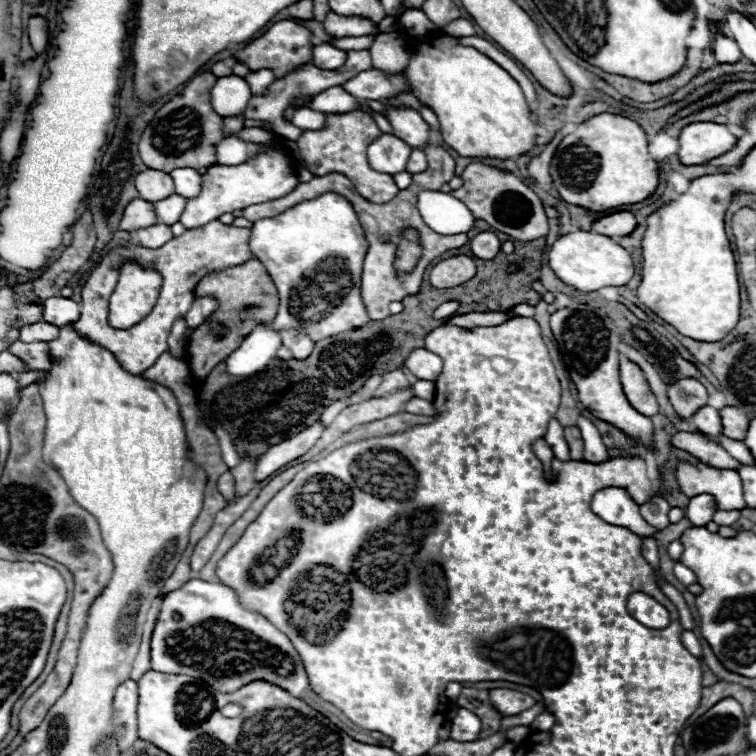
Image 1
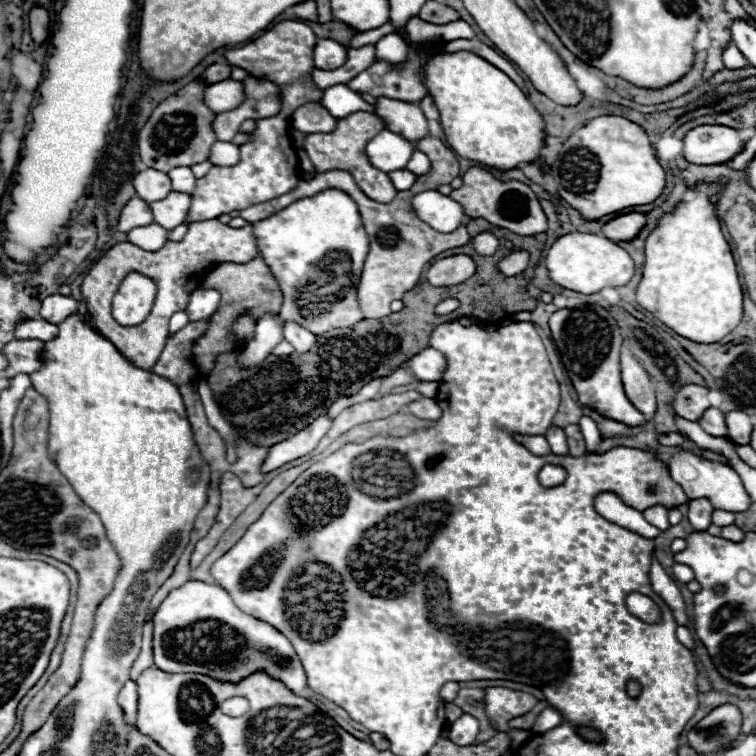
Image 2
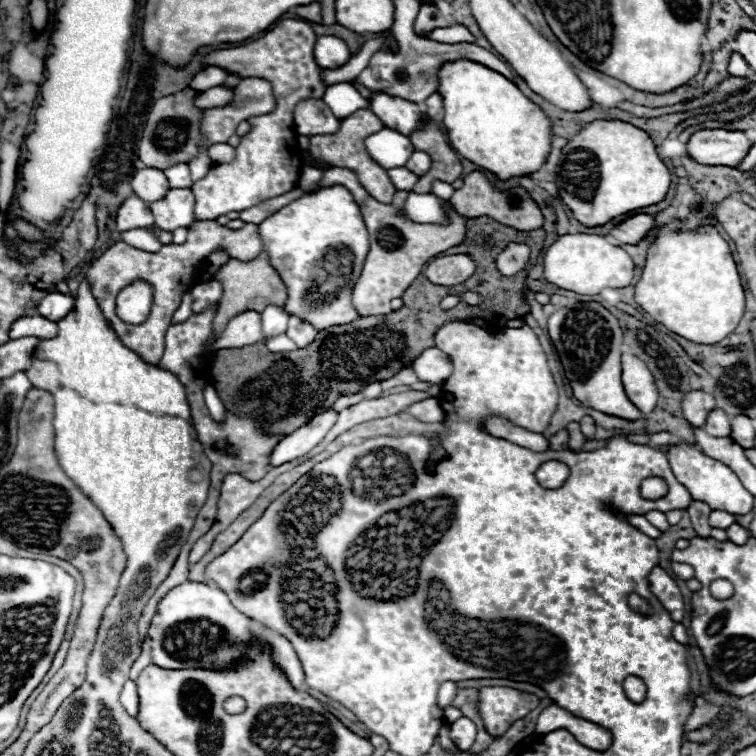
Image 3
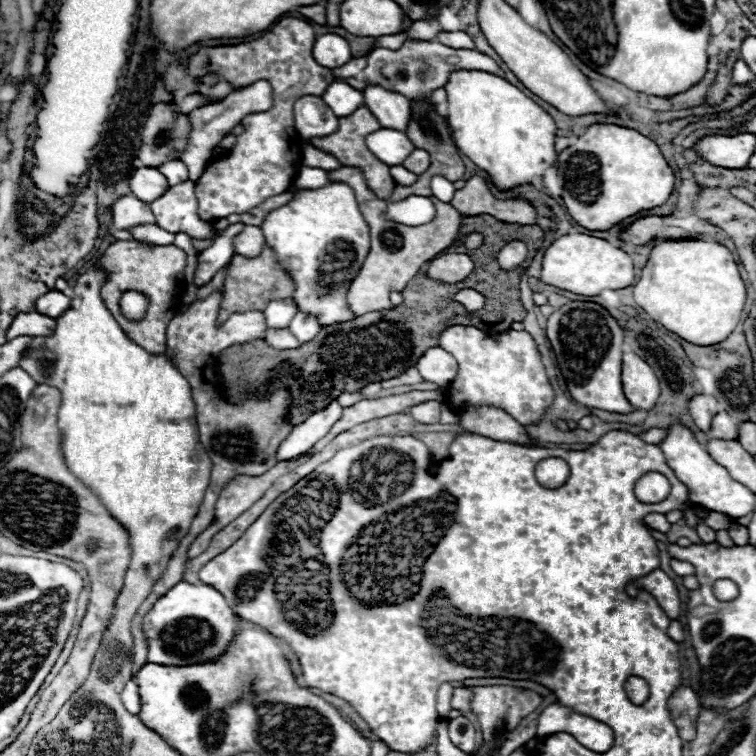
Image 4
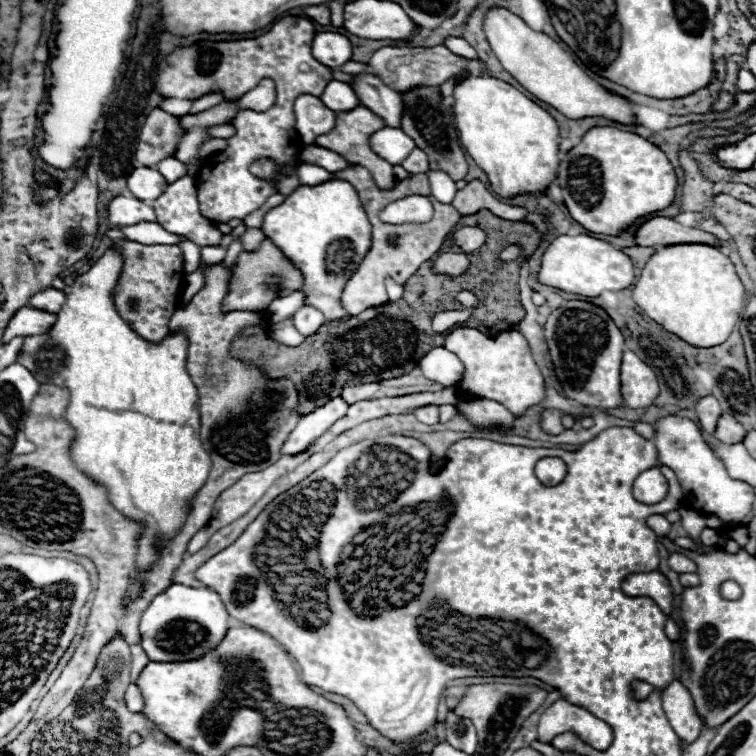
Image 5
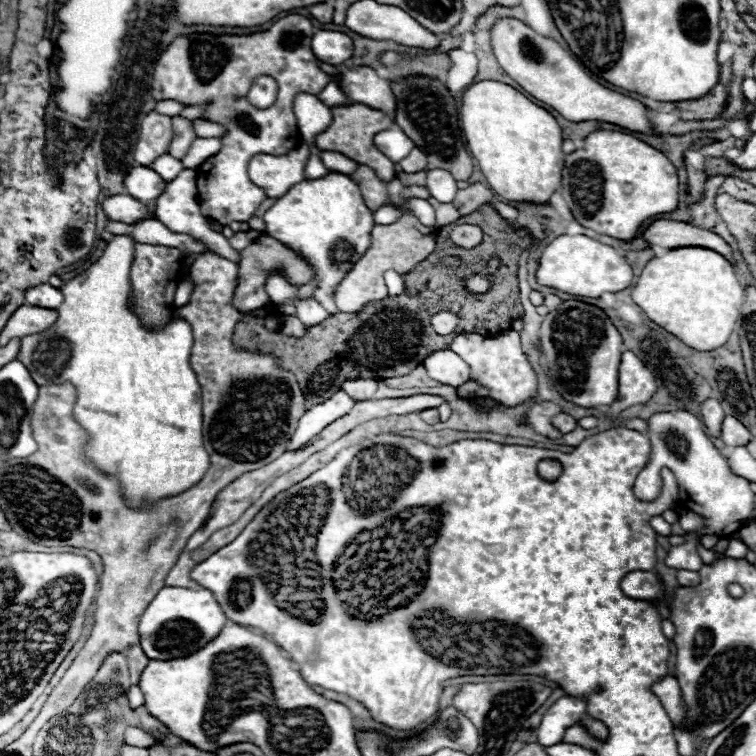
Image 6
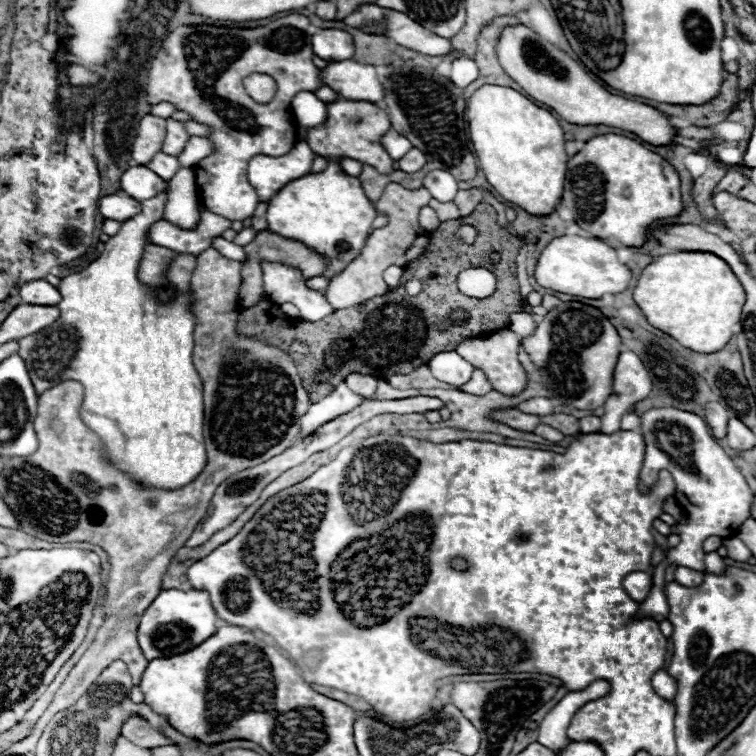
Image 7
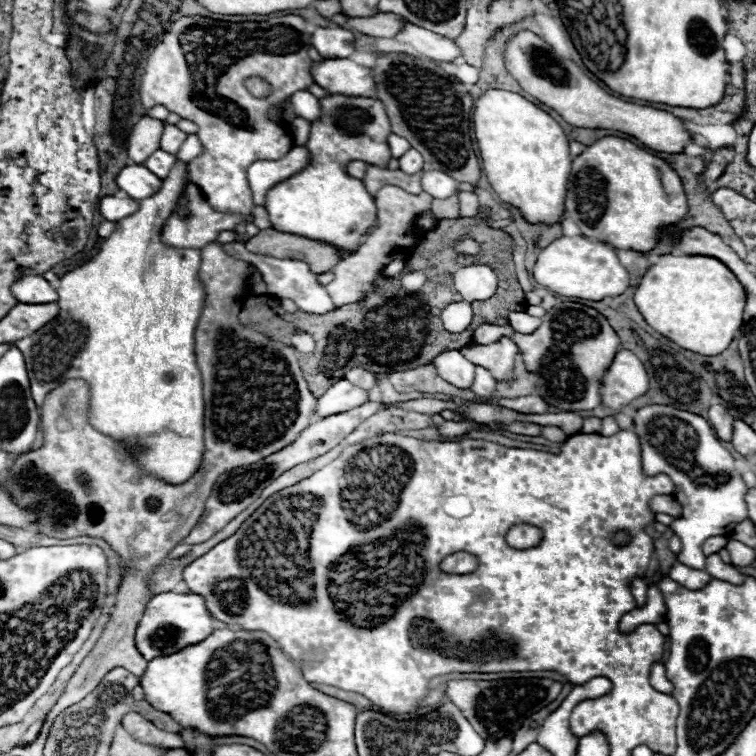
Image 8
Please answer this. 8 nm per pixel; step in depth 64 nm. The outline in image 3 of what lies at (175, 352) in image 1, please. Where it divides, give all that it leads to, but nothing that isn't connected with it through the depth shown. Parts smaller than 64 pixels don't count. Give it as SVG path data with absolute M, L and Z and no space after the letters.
M189 291L183 296L180 307L174 313L172 324L182 323L192 314L192 301L191 291Z

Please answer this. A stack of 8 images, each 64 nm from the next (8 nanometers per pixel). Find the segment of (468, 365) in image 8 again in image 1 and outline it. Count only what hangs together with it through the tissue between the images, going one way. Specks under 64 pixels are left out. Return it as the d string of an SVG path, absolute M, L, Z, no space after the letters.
M418 348L408 356L404 366L418 378L418 380L436 380L436 376L442 372L442 358L434 352L428 352L426 348Z

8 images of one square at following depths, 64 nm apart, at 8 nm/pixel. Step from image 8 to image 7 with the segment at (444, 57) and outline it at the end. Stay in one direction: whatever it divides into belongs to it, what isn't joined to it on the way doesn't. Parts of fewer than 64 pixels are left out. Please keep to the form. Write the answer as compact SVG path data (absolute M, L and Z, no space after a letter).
M376 4L362 6L362 14L354 14L354 16L350 14L348 18L344 18L344 24L360 28L364 24L364 18L388 20L386 36L394 38L400 46L406 46L406 48L416 50L420 54L448 56L452 52L450 40L426 30L424 26L410 20L406 14L400 14L400 12L394 12L394 10L388 10L388 8L380 8Z

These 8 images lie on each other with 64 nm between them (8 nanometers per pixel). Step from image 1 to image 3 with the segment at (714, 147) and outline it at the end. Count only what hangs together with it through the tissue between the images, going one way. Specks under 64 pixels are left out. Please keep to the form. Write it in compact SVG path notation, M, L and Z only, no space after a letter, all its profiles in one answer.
M700 130L690 138L686 150L700 164L736 168L740 158L748 154L750 146L752 142L744 132Z

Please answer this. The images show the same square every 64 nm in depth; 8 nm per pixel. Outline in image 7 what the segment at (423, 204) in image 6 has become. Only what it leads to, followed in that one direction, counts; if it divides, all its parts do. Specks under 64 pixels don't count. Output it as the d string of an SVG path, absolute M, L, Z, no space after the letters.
M426 206L426 208L420 210L420 226L422 228L426 228L428 232L432 232L432 230L436 230L438 224L440 224L440 220L436 218L436 212L430 206Z

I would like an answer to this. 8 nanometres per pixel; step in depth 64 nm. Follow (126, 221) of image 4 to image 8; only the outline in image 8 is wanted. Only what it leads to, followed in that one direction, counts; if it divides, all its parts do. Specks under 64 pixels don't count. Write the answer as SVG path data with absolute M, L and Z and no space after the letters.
M104 196L98 204L98 210L102 218L110 222L118 222L138 210L138 202L128 196Z

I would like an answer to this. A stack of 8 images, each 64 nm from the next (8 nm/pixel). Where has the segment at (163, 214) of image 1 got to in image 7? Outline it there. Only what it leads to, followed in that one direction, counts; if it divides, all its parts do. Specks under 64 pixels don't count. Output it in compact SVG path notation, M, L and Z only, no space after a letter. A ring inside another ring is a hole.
M180 168L180 172L176 172L176 176L170 180L164 220L178 224L182 228L196 226L198 208L196 208L196 180L192 168ZM222 236L214 238L214 240L212 240L212 246L214 246L220 254L224 254L226 258L230 258L230 260L238 260L238 262L244 262L244 260L246 260L246 252L244 252L244 248L238 246L238 244L234 244L234 242L224 240Z

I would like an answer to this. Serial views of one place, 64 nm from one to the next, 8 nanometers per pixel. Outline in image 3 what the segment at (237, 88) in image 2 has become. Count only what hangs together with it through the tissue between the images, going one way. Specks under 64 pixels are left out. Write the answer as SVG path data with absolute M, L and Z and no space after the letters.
M214 86L206 92L200 92L200 96L196 96L196 106L198 108L214 108L214 106L226 106L232 100L234 90L226 90L220 86Z

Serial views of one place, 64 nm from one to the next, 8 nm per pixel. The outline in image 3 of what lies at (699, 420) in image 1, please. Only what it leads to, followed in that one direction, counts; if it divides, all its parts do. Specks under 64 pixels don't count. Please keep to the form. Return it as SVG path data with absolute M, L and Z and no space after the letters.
M712 410L708 414L708 420L706 420L706 426L704 430L710 434L710 436L730 436L732 432L732 426L730 426L730 418L724 410Z

